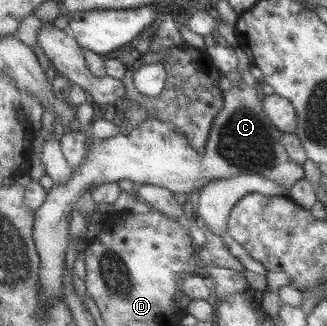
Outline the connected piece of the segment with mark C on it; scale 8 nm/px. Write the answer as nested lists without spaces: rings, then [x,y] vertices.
[[[242,79],[237,83],[231,82],[231,87],[227,92],[223,92],[223,105],[212,119],[210,130],[208,131],[205,145],[202,152],[194,150],[186,140],[180,140],[177,132],[170,122],[162,122],[155,118],[146,117],[137,128],[130,133],[122,135],[118,133],[110,139],[94,141],[92,139],[88,151],[85,153],[83,161],[71,171],[71,177],[62,184],[56,184],[49,192],[47,201],[37,211],[37,222],[35,223],[34,239],[37,250],[42,260],[42,270],[40,279],[42,280],[42,290],[40,290],[39,304],[47,304],[51,301],[62,299],[62,279],[64,279],[64,252],[69,242],[69,220],[68,214],[74,210],[74,204],[83,193],[87,192],[90,185],[98,185],[104,182],[115,182],[120,179],[130,180],[134,186],[140,184],[152,184],[172,193],[187,194],[191,201],[195,193],[211,180],[224,179],[227,176],[237,174],[258,174],[275,182],[283,192],[303,177],[302,165],[292,161],[280,144],[281,132],[270,122],[264,114],[262,95],[257,87],[246,85]]]

